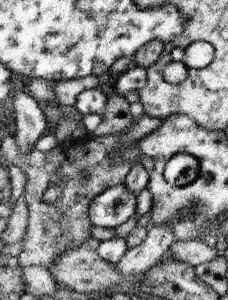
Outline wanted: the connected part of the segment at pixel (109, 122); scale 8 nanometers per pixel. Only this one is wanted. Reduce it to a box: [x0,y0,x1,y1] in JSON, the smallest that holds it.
[94,96,132,136]

